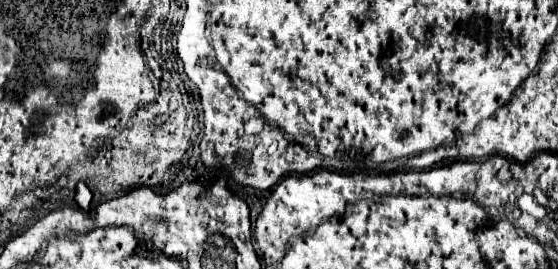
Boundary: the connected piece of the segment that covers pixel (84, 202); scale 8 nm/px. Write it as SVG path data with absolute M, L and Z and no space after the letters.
M79 182L79 184L77 184L75 202L77 202L79 206L91 206L91 198L93 198L93 194L91 194L91 190L85 186L85 182Z

